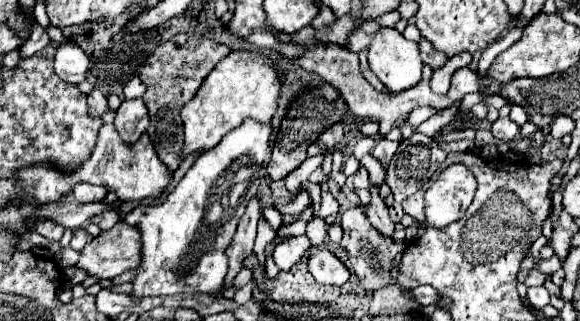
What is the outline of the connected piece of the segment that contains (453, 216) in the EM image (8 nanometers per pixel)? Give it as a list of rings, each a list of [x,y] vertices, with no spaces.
[[[464,164],[448,166],[426,190],[426,224],[448,226],[464,216],[476,192],[476,180]]]

